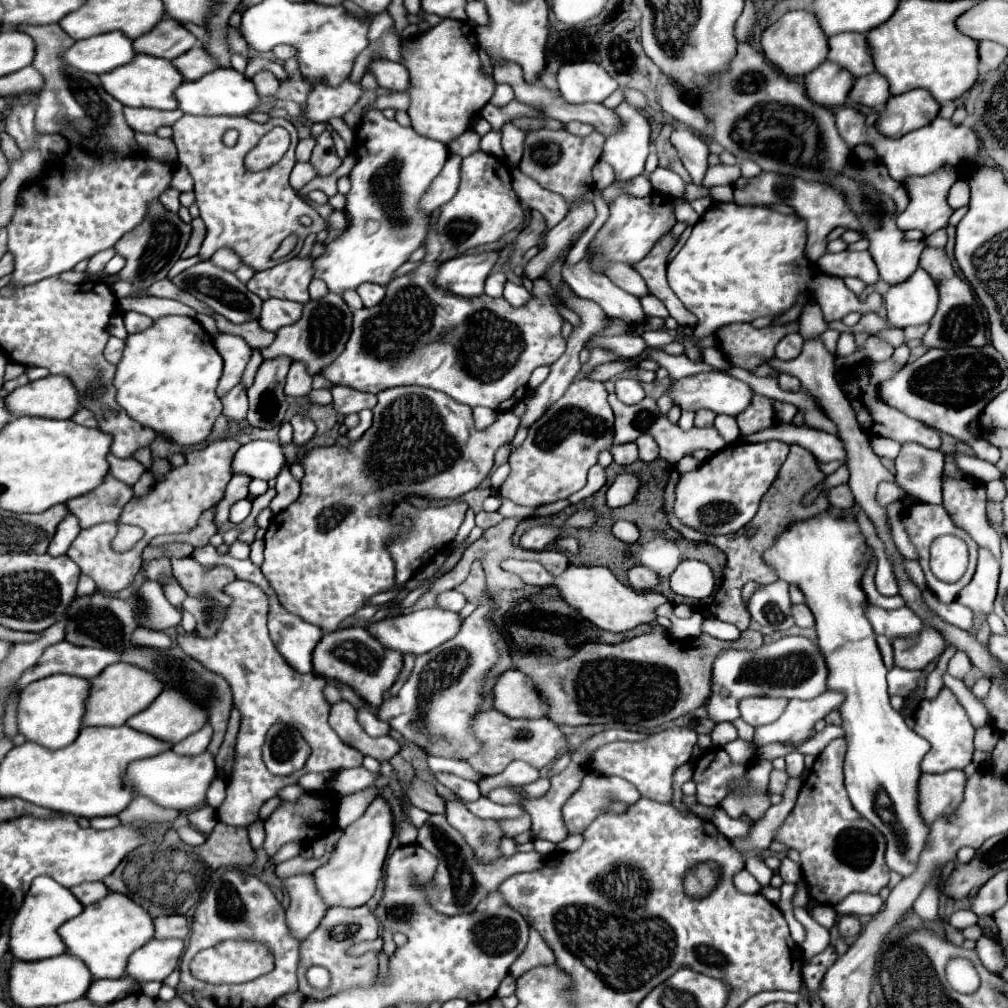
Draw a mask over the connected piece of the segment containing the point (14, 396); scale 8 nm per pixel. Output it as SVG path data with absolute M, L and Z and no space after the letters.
M46 376L16 388L6 396L12 416L42 416L42 418L72 418L80 406L78 390L66 376Z

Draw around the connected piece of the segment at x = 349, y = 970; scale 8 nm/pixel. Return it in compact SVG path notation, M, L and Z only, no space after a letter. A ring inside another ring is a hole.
M358 906L358 908L328 908L326 916L322 918L320 926L302 942L300 946L300 968L298 968L298 982L300 982L300 992L306 994L306 998L324 998L332 996L340 990L352 988L352 986L370 986L376 976L378 968L378 958L376 952L368 952L360 958L348 956L346 950L352 944L364 942L364 940L374 940L378 936L378 922L376 916L368 906ZM310 966L322 966L330 972L330 986L326 990L312 988L306 980L306 970Z

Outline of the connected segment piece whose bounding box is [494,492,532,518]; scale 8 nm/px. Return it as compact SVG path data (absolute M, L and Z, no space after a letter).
M496 492L494 494L496 498L500 498L502 500L502 506L500 506L500 514L504 514L506 518L512 518L512 516L528 516L532 510L530 508L520 508L518 504L514 504L512 500L508 500L508 498L504 498L504 496L500 496L500 492Z

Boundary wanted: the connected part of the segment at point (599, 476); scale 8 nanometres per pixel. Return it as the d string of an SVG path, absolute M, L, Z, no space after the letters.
M594 464L594 466L590 468L590 472L588 472L588 484L586 484L582 490L578 490L576 494L572 494L572 496L568 498L570 504L574 506L574 504L578 504L580 500L584 500L584 498L596 494L604 484L606 484L606 472L604 472L604 468L602 468L600 464Z

